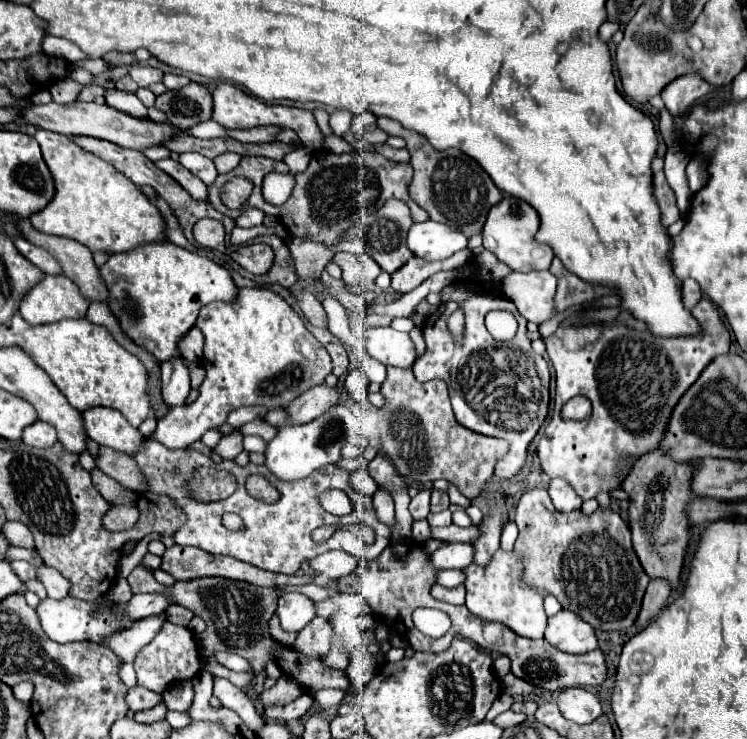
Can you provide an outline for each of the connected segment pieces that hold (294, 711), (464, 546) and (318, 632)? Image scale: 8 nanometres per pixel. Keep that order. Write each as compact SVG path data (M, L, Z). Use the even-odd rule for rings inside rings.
M304 694L304 696L300 696L298 700L286 704L286 706L272 706L272 708L268 708L268 710L264 712L264 716L266 716L268 720L276 720L276 722L278 722L278 720L280 720L280 722L296 720L296 718L300 718L302 714L306 714L306 712L310 710L312 702L314 702L314 700L312 700L308 694Z
M452 542L438 548L432 554L432 564L438 570L456 568L462 570L474 562L474 544L472 542Z
M316 616L304 630L298 632L294 640L294 650L298 650L310 660L318 660L330 652L330 638L332 638L332 624Z

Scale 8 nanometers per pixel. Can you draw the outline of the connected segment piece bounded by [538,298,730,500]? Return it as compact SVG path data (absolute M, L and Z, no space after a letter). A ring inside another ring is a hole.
M702 298L692 310L692 314L702 324L700 336L658 338L646 330L638 332L622 324L606 326L588 322L580 324L580 328L560 326L550 338L544 340L548 356L556 370L556 400L552 420L538 442L538 458L550 478L566 478L582 500L596 498L598 492L610 492L612 488L620 488L616 470L622 456L648 454L660 444L668 426L670 412L682 392L686 392L698 380L700 372L710 364L714 356L726 354L730 348L730 334L720 320L718 308L708 298ZM574 396L584 396L590 400L592 414L586 420L564 420L560 416L562 406Z

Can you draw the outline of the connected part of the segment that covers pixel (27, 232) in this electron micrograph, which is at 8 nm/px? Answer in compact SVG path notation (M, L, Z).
M18 220L16 228L22 238L26 238L34 246L40 246L46 252L50 252L62 266L64 274L80 288L80 292L90 302L106 302L108 300L108 290L102 284L100 272L92 260L92 252L86 246L82 246L70 238L42 234L30 224L30 220Z

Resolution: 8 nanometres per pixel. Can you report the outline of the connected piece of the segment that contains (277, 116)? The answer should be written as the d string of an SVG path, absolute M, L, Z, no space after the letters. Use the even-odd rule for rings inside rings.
M218 84L214 90L214 114L212 120L216 120L224 128L254 128L254 126L280 126L280 128L290 128L298 134L298 138L312 150L320 150L324 138L318 132L318 124L308 110L292 108L292 106L274 106L274 104L264 104L262 100L246 94L234 84Z

